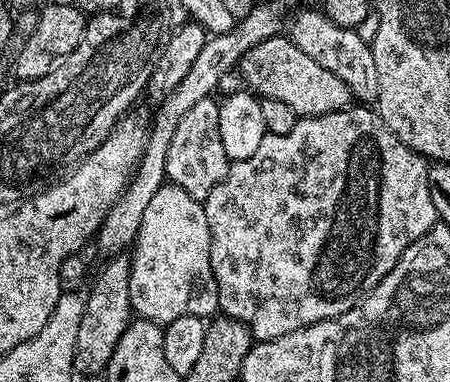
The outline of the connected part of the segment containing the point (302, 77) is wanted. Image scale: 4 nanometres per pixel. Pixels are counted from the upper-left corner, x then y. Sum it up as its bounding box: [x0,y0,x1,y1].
[240,35,352,117]

